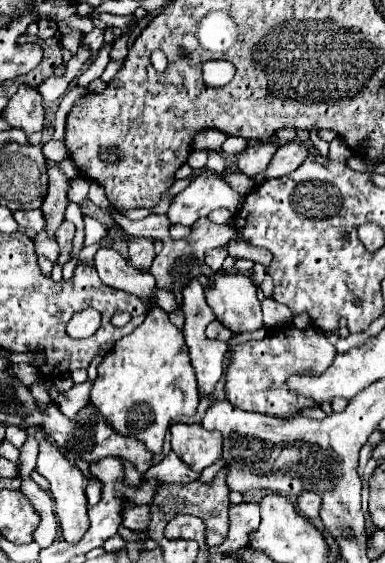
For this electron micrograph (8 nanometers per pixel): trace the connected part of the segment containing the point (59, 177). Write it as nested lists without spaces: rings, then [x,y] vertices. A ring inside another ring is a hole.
[[[58,167],[48,169],[48,195],[42,205],[48,235],[54,235],[60,223],[64,221],[64,211],[70,203],[68,189],[70,189],[70,179]]]

